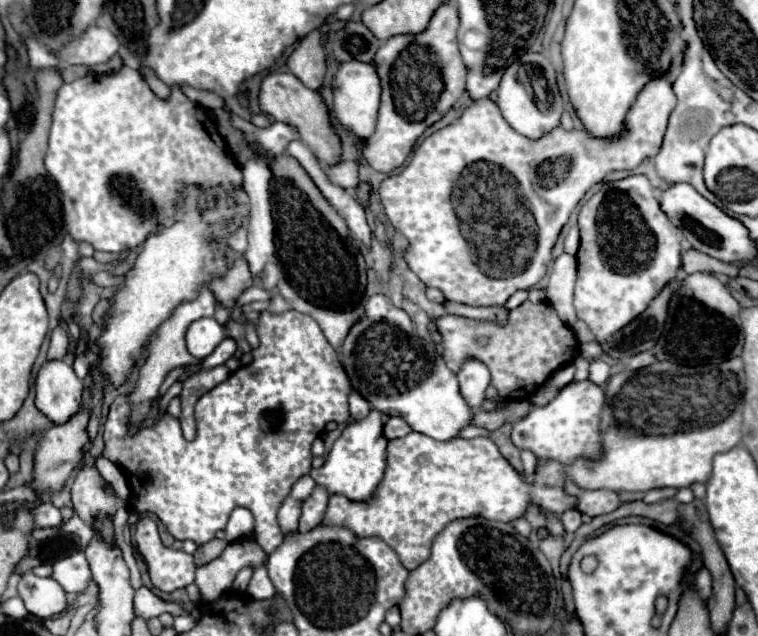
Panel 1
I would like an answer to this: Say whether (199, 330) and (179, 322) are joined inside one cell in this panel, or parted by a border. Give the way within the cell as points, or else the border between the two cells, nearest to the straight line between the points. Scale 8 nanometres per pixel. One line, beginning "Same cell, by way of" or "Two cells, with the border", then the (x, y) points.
Two cells, with the border (203, 360), (191, 356), (187, 348), (186, 333), (189, 326), (195, 320), (214, 317)

